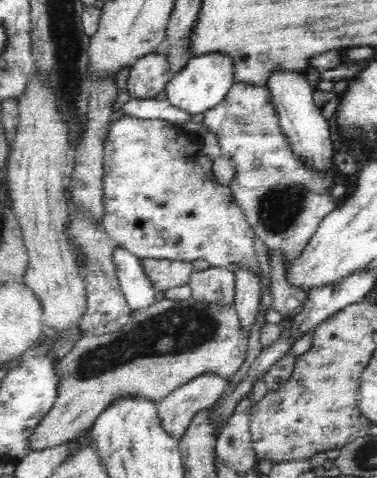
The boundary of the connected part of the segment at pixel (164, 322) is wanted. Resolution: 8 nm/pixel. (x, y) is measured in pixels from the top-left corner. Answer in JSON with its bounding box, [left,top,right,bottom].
[28,297,249,452]

